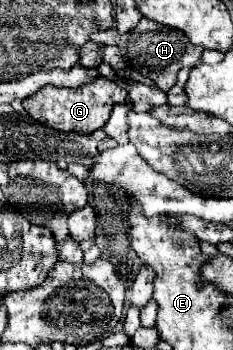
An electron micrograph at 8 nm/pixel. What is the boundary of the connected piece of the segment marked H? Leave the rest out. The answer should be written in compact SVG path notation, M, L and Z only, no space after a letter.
M143 18L133 30L129 30L127 34L121 36L119 50L121 50L121 56L129 62L129 66L133 70L151 78L163 92L173 88L173 84L177 82L177 72L183 66L193 66L203 54L203 48L193 46L187 40L187 36L183 36L183 32L161 26L149 18Z

